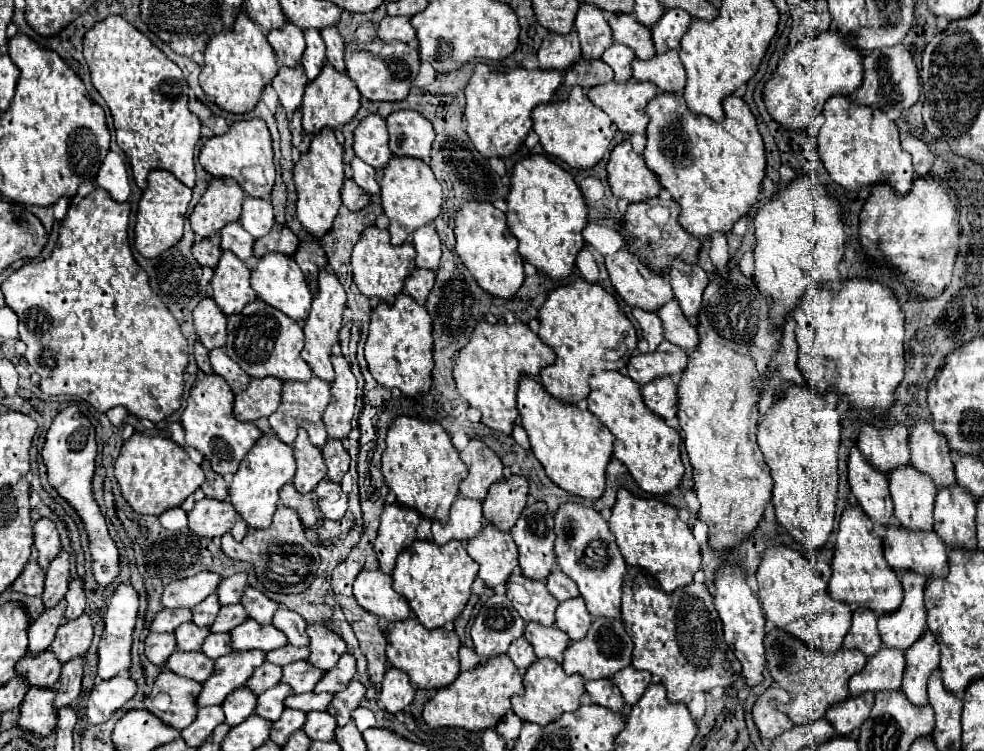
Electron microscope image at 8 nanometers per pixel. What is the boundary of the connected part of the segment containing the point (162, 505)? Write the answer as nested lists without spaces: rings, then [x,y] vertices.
[[[136,433],[124,443],[114,465],[114,475],[126,503],[140,515],[162,515],[166,509],[180,507],[204,483],[204,471],[196,465],[184,447],[158,435]]]

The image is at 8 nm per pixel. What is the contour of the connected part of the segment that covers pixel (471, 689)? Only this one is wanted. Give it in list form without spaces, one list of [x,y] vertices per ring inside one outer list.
[[[500,655],[498,659],[490,659],[488,665],[480,665],[472,671],[460,673],[458,679],[434,693],[434,697],[424,707],[424,721],[428,727],[462,727],[466,731],[486,731],[494,727],[508,711],[510,711],[510,697],[522,695],[522,675],[510,663],[508,655]]]

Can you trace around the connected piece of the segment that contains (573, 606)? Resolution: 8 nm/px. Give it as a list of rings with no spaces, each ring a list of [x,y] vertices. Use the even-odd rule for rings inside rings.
[[[582,597],[570,599],[570,603],[560,603],[556,611],[556,627],[564,631],[570,641],[580,641],[586,637],[592,625],[592,617],[582,603]]]

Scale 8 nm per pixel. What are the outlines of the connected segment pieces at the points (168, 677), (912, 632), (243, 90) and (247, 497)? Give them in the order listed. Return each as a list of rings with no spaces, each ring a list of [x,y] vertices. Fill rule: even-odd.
[[[162,669],[154,679],[148,697],[144,699],[144,707],[168,727],[184,729],[194,721],[198,711],[194,699],[198,697],[200,687],[202,685],[194,683],[192,679],[182,679],[180,675],[172,675],[172,671]],[[158,693],[166,693],[170,697],[168,709],[158,709]]]
[[[906,573],[900,575],[900,583],[904,587],[904,601],[898,613],[878,617],[878,633],[886,647],[906,651],[926,631],[926,609],[924,609],[926,577]]]
[[[240,13],[236,17],[232,31],[222,29],[222,33],[210,39],[204,51],[204,59],[206,65],[200,73],[200,87],[204,89],[208,99],[222,111],[236,115],[250,113],[258,105],[262,89],[270,85],[272,79],[278,75],[278,61],[268,39],[246,13]]]
[[[274,433],[262,435],[258,443],[252,447],[250,455],[246,455],[246,459],[242,461],[238,473],[232,477],[228,501],[250,529],[266,529],[270,527],[272,515],[278,509],[278,491],[282,485],[292,483],[294,473],[296,461],[292,447],[288,447],[286,443],[278,443],[278,439],[274,439]]]

